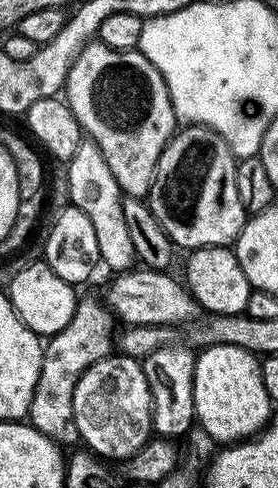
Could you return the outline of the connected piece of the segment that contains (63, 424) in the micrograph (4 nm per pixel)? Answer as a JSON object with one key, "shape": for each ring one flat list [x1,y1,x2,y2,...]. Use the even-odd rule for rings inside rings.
{"shape":[[77,299,74,318,70,318,70,322,58,334,47,337,44,344,42,370,38,374,38,386,30,402,27,423,61,446,81,443,80,431,74,423,74,386,94,362,113,355,117,332,118,321,103,299]]}

